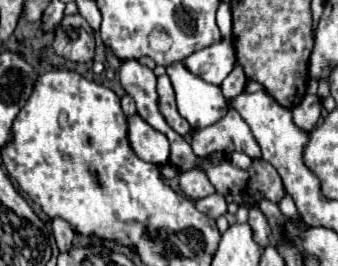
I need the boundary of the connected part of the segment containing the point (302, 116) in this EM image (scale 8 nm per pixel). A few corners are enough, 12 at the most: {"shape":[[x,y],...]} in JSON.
{"shape":[[307,94],[293,108],[297,128],[311,132],[321,116],[321,98]]}

